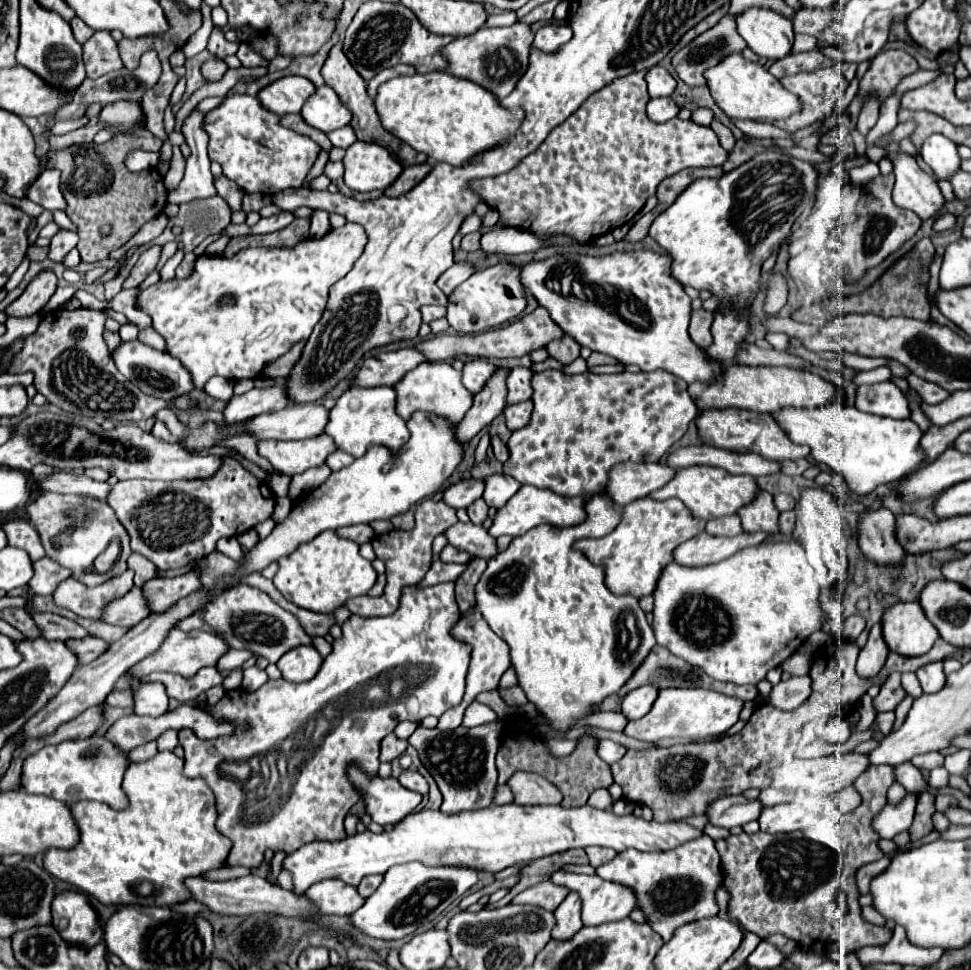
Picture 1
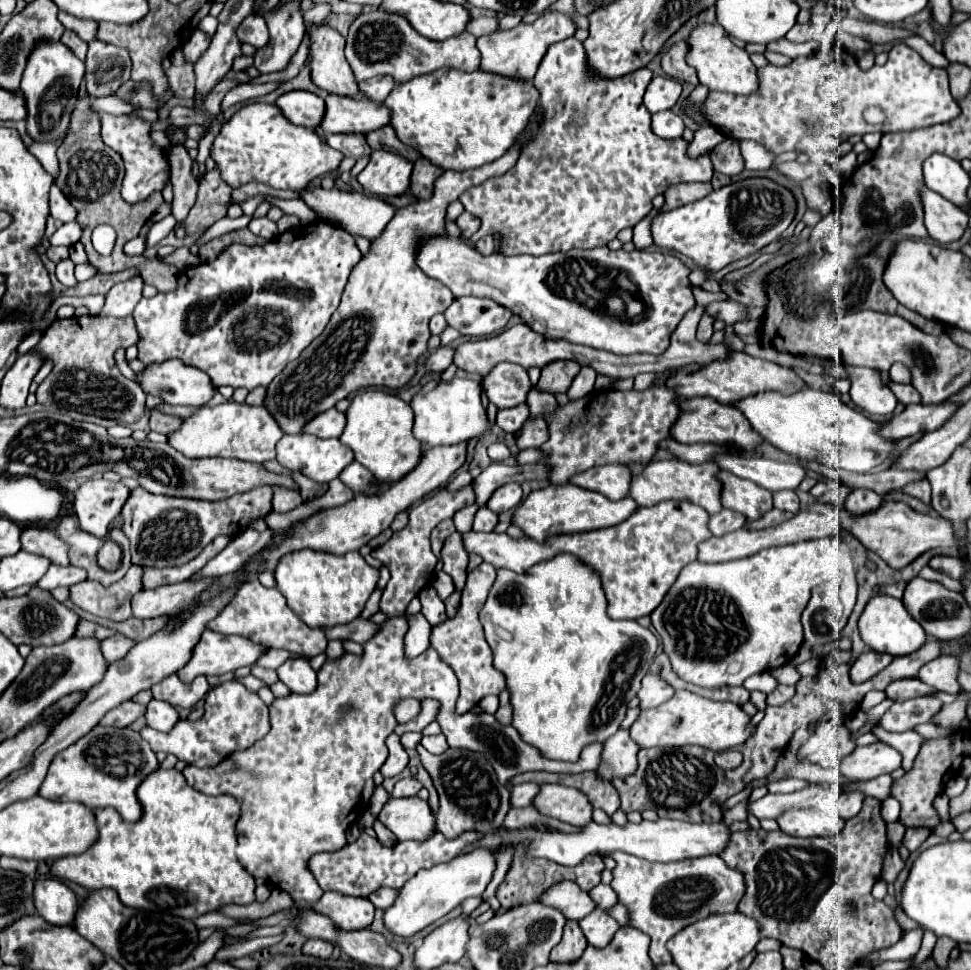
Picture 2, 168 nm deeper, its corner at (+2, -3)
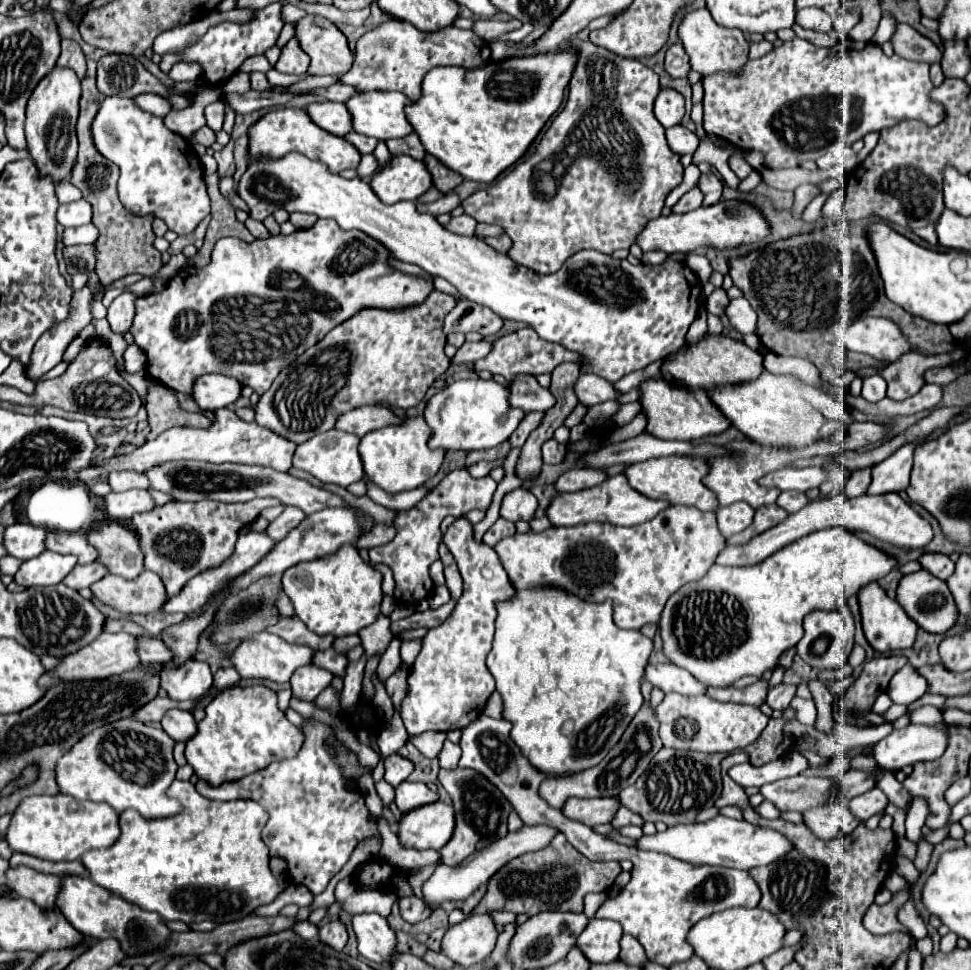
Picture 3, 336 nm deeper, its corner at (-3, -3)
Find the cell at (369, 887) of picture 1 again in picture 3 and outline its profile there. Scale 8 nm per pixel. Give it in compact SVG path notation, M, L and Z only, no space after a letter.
M416 895L398 897L398 907L400 907L400 915L408 923L418 923L418 921L426 919L432 913L430 909L426 909L424 901L420 897L416 897Z

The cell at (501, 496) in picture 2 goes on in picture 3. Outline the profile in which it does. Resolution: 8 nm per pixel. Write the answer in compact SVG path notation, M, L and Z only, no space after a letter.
M518 487L518 489L510 491L510 493L506 493L506 497L502 499L500 517L504 517L506 521L512 521L512 523L518 521L518 519L530 521L536 507L538 507L536 497L528 489Z

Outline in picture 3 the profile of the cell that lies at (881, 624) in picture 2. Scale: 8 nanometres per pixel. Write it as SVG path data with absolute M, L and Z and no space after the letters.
M870 583L864 585L858 591L858 599L860 599L860 613L862 613L862 627L864 627L864 635L868 639L868 643L880 651L898 651L898 649L910 649L916 641L916 633L918 633L918 625L916 621L912 621L908 617L908 613L900 607L900 603L896 599L890 599L884 589L878 583Z

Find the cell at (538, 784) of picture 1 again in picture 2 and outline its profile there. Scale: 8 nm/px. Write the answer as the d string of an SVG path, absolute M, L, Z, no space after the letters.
M541 785L533 807L545 817L553 817L577 827L585 827L593 815L593 807L589 805L585 793L563 785Z

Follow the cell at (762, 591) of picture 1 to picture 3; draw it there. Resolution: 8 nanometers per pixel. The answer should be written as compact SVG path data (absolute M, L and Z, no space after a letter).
M830 527L810 533L766 561L750 567L722 567L712 565L700 581L682 585L674 597L668 599L662 617L658 621L664 641L664 655L678 667L686 669L700 683L712 687L730 687L744 675L762 677L764 671L778 667L780 655L790 647L796 647L804 635L802 619L810 609L834 609L840 595L850 597L860 587L882 579L896 567L896 559L866 545L854 533L842 527Z

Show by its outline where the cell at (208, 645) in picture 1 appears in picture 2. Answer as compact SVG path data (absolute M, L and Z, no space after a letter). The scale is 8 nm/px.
M207 629L195 645L191 661L177 675L185 683L191 683L197 675L223 675L239 667L251 667L261 653L267 653L267 647L247 641L245 637L217 635Z

